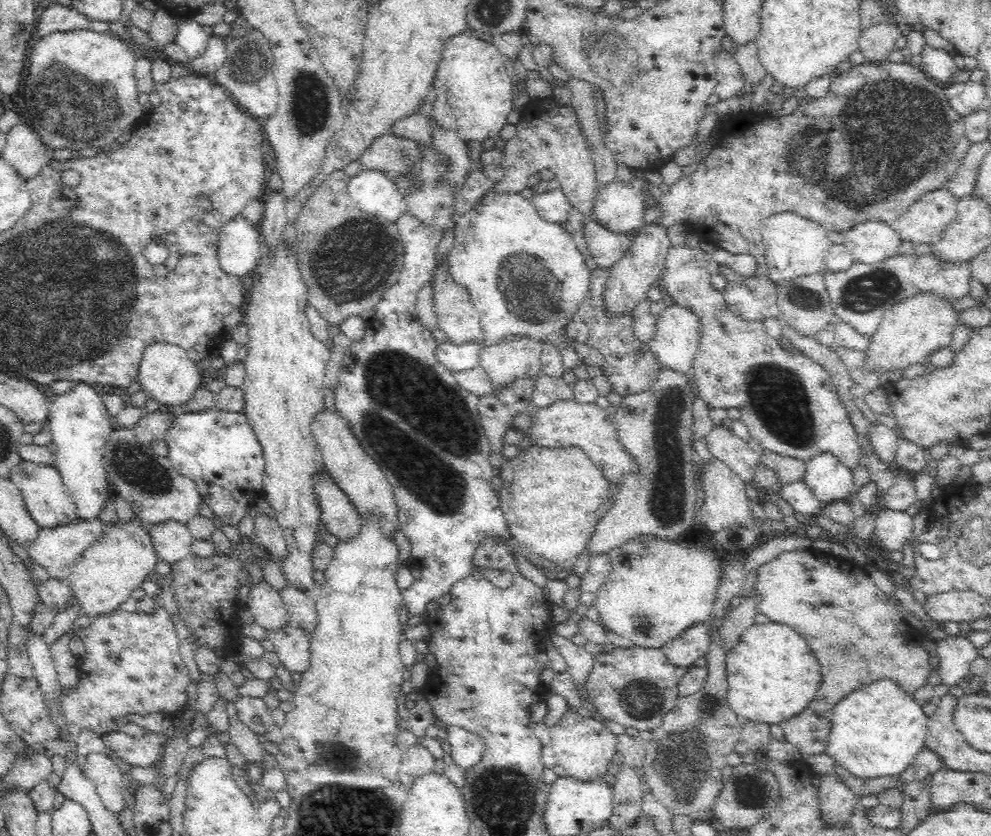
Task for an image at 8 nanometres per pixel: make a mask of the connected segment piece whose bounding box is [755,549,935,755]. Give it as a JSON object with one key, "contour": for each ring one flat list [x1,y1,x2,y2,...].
{"contour":[[818,549,810,550,792,550,788,552,782,552,777,557,770,560,768,563,760,565,757,570,756,588,763,594,763,602,758,606,758,612,766,615,770,621,776,621,778,624,787,624,800,632,806,640,806,644,810,644,810,650,814,652,818,664,820,664,821,681,819,682,818,688,814,693,813,699,807,704,807,707,799,712,796,716,790,717,788,720,780,723,780,726,784,730,784,735,788,742,794,744,802,755,818,755,826,753,828,750,829,737,831,734,831,710,851,692,862,688,862,686,868,686,875,680,883,678,889,678,897,680,906,691,914,694,918,688,922,688,925,684,935,680,935,666,934,661,928,655,928,651,924,650,924,644,926,639,921,636,918,629,912,627,905,619,900,618,900,613,894,606,888,602,888,597,882,590,879,590,874,582,870,579,868,572,853,562,852,559,843,559,831,552,826,554]]}

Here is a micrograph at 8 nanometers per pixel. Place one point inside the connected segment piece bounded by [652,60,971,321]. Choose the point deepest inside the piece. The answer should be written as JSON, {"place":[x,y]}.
{"place":[884,134]}

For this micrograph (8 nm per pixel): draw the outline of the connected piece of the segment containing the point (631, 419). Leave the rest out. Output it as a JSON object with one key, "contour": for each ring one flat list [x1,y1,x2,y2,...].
{"contour":[[670,371,659,372,658,378,646,390,622,397,620,406,615,410,613,427,618,445,632,466,618,478,618,490,612,508,599,520,596,533,588,544,591,554,609,553,625,541,639,536,655,536,672,541,695,527,699,483,697,457,693,449,693,402,685,383,685,375]]}

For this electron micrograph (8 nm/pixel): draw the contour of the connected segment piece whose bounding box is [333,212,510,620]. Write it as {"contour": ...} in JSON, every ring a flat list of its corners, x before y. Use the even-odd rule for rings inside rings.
{"contour":[[406,212,395,223,404,252,398,280,375,304,375,316,366,323,364,336,352,341,342,356,342,368,338,368,333,392,335,408,350,419,362,449,375,461,392,488,399,529,408,538,411,557,420,562,420,578,415,578,414,584,403,590,404,614,406,620,412,620,427,612,428,603,449,594,457,580,470,574,472,555,483,536,494,532,506,537,510,534,499,495,489,482,495,475,490,461,493,448,481,425,478,397,463,389,454,378,454,371,438,360,436,348,439,342,432,331,420,323,414,308,416,294,434,276,435,254,442,236,424,228]]}

